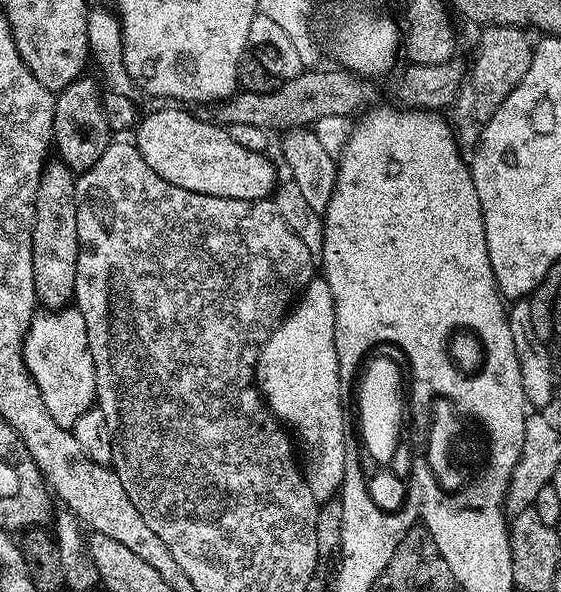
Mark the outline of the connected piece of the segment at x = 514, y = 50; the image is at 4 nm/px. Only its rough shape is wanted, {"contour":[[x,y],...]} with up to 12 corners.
{"contour":[[523,27],[481,31],[472,110],[487,118],[526,78]]}

